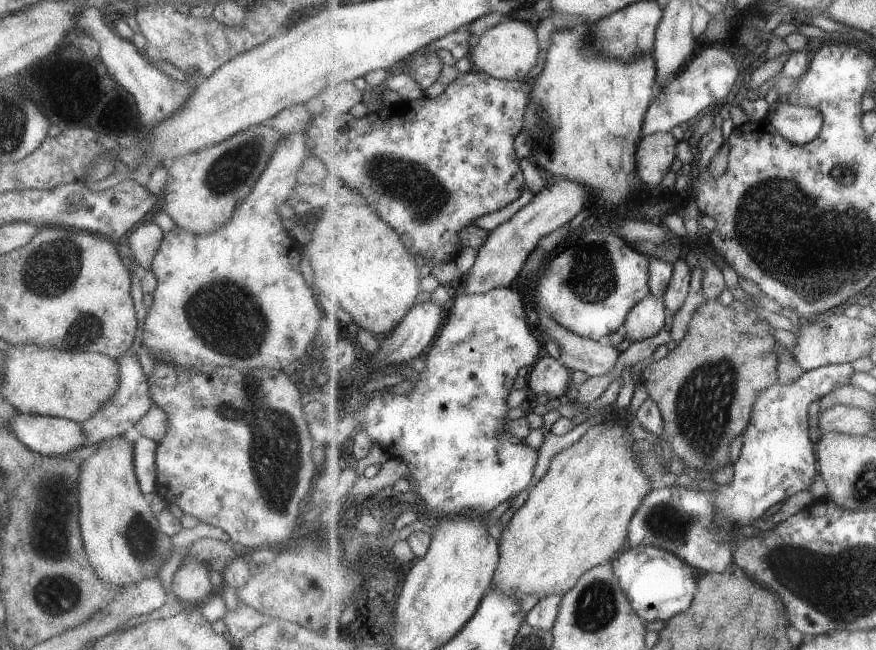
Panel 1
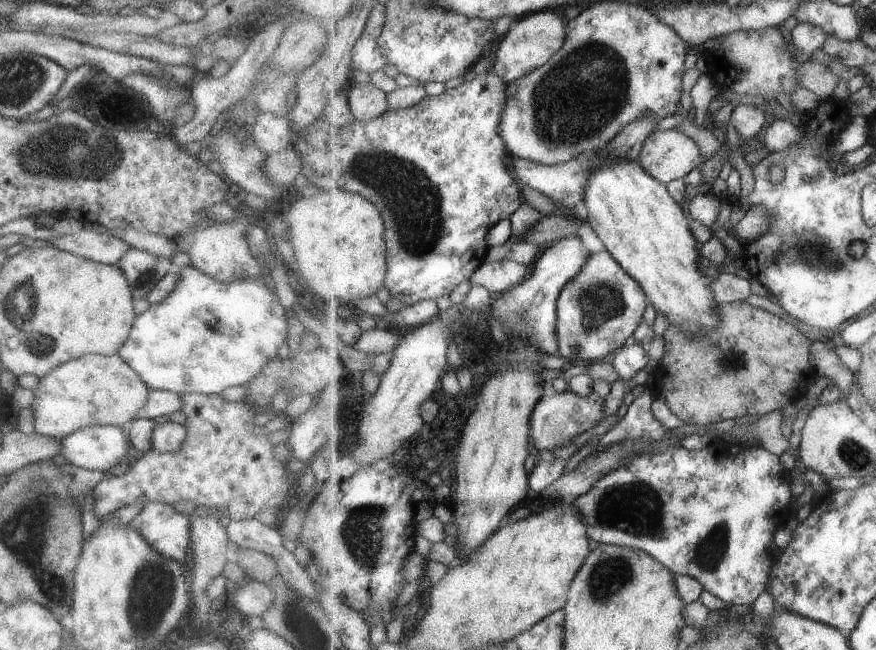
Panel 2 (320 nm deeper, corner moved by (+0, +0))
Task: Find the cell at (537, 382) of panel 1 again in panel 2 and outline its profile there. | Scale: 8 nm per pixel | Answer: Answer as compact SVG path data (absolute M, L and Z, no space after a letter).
M570 389L560 394L555 390L549 390L537 403L532 414L530 436L536 450L541 452L548 450L553 454L555 448L569 446L581 434L585 434L587 430L593 430L601 420L606 418L605 401L606 398L594 391L583 397Z

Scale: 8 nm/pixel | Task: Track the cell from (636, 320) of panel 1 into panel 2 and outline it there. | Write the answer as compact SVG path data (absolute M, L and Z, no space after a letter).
M631 340L610 357L621 379L630 381L649 364L647 351L642 344Z

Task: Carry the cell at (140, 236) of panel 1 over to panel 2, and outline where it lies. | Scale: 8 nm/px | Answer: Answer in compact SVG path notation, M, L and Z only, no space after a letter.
M131 247L116 265L127 280L132 300L144 299L149 290L173 268L169 259Z

